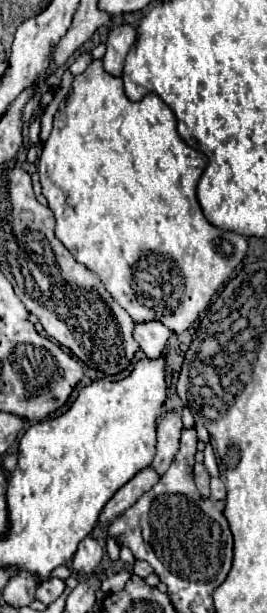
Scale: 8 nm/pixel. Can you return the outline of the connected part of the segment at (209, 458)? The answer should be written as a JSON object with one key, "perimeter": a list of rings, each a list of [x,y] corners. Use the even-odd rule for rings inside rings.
{"perimeter":[[[206,443],[206,449],[204,449],[204,467],[210,473],[210,477],[218,477],[218,465],[216,465],[216,457],[210,443]]]}

